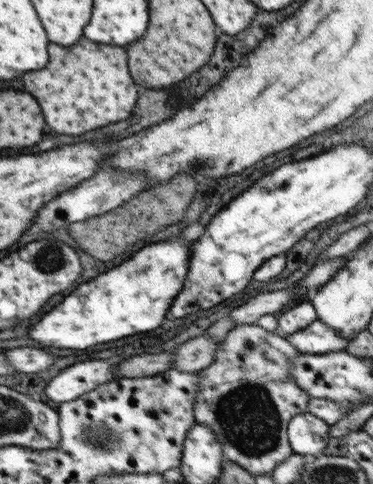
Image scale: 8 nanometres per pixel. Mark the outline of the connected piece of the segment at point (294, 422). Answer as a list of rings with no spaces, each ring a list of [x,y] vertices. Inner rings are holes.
[[[308,412],[289,420],[287,437],[294,453],[318,456],[329,443],[331,425]]]

